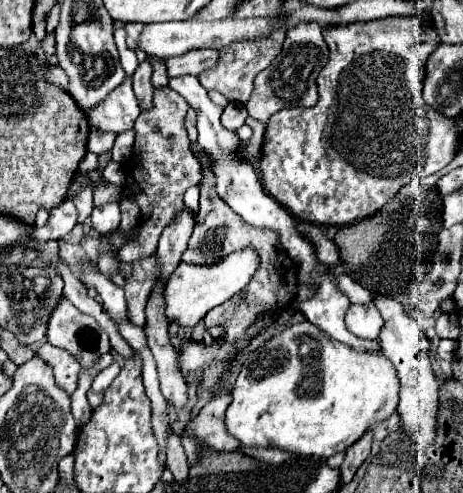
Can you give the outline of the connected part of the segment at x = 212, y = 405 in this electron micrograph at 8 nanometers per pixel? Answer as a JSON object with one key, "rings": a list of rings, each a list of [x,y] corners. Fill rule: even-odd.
{"rings":[[[219,389],[215,397],[199,411],[199,415],[185,427],[183,445],[189,465],[197,461],[201,453],[201,441],[215,451],[235,451],[235,437],[231,437],[231,433],[227,433],[223,425],[229,403],[231,389]]]}

